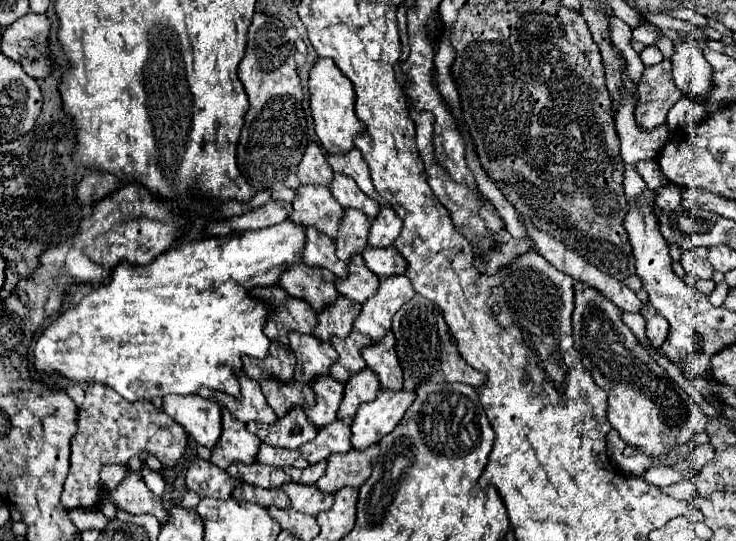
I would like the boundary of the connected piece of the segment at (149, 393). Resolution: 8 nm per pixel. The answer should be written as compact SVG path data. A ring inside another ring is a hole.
M289 220L275 224L271 228L261 228L261 230L251 230L251 232L233 232L229 236L219 236L219 238L201 238L201 240L193 240L187 244L179 244L171 250L167 250L165 254L161 254L159 258L155 258L151 264L147 266L137 266L137 264L129 264L127 260L121 260L111 274L111 280L95 286L91 294L83 296L81 302L73 308L69 308L67 312L63 312L37 340L35 344L35 370L47 376L61 376L67 378L75 384L79 382L101 382L111 386L117 394L121 394L127 402L137 402L137 400L153 400L155 396L165 396L165 394L197 394L197 390L201 386L207 386L211 390L219 390L219 392L227 392L231 396L239 396L239 380L237 380L237 372L241 370L241 356L249 354L253 358L265 358L269 354L269 338L263 334L263 324L265 324L265 314L269 314L269 306L249 298L249 290L255 286L275 286L277 284L277 276L285 270L287 264L293 262L301 262L301 248L303 248L303 226L297 226Z

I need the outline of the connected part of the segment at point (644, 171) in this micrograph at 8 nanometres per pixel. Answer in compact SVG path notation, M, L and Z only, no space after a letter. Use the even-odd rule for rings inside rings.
M647 159L638 162L636 169L645 181L647 187L651 190L656 190L662 185L668 183L668 180L661 172L658 161L655 159Z

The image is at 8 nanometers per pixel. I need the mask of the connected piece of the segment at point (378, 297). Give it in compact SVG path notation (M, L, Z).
M397 274L379 278L377 292L363 302L363 308L353 322L355 330L371 336L373 342L381 340L391 328L391 318L395 316L395 312L413 296L415 292L407 276Z

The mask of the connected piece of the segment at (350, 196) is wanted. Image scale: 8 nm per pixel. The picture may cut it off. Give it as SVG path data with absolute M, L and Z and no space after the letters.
M333 174L333 180L329 184L329 190L333 194L333 198L343 206L343 208L359 208L363 210L369 218L377 214L379 204L369 198L353 178L343 176L343 174Z

